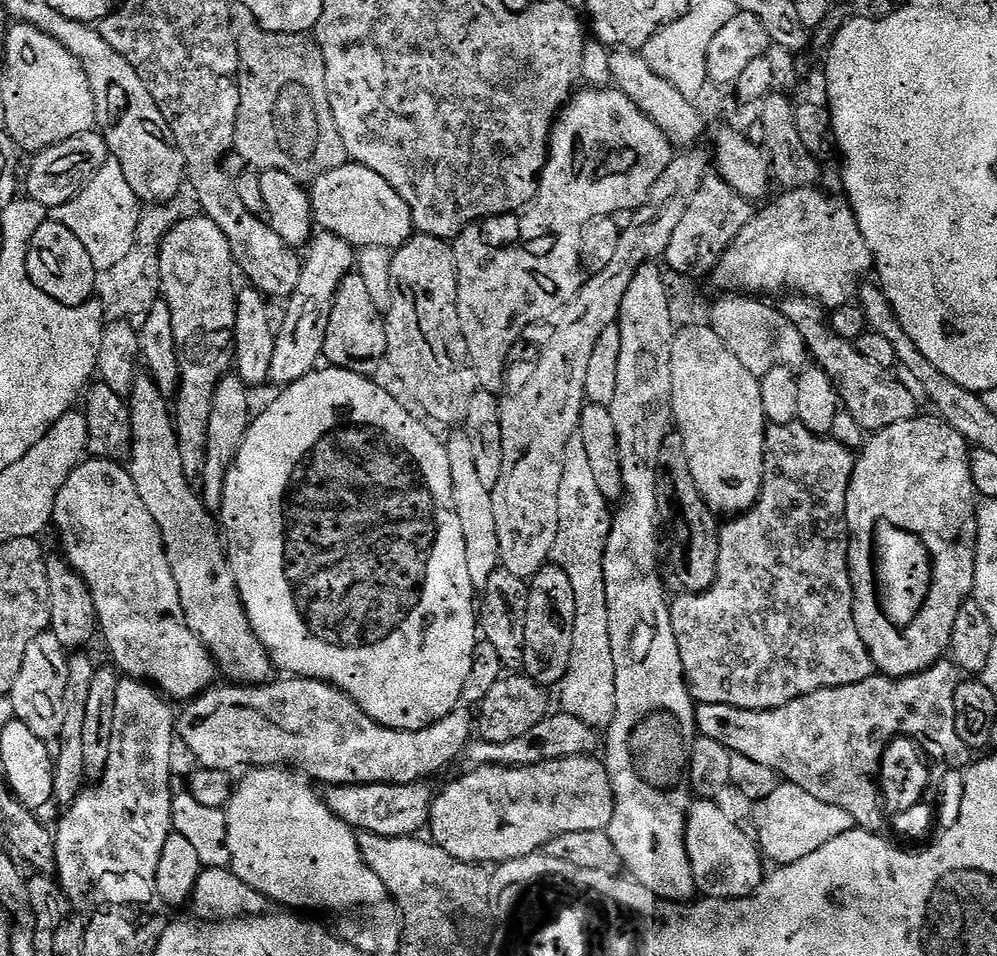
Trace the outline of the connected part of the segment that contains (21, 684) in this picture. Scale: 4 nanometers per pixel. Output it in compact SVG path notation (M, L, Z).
M51 630L38 634L38 638L26 646L22 670L18 670L18 678L10 693L13 717L26 722L26 726L30 726L30 730L45 742L59 741L62 734L62 718L66 718L68 658L69 653Z

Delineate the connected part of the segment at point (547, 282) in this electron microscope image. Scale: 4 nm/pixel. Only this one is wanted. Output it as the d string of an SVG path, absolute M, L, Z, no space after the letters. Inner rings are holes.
M588 86L584 90L577 91L556 118L552 140L548 144L548 161L531 207L523 214L478 220L463 228L454 241L458 318L462 322L472 369L476 372L479 387L486 392L500 394L505 391L504 367L516 339L531 324L563 312L579 294L582 283L580 247L586 222L599 216L615 217L616 212L628 214L645 204L654 182L662 178L662 170L670 166L674 155L674 146L664 131L619 88Z

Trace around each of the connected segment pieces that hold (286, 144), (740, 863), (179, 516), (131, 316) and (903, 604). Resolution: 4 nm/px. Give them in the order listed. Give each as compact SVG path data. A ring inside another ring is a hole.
M239 2L232 6L232 36L238 46L238 86L240 87L240 105L236 123L235 155L245 160L245 165L256 170L269 168L282 170L290 178L301 182L317 180L330 170L349 163L346 142L338 134L334 114L330 110L330 98L326 94L326 66L322 50L311 35L287 36L267 32L261 24Z
M700 798L688 809L684 841L697 889L713 900L742 900L745 896L757 895L766 880L765 857L755 839L749 833L747 836L732 821L731 814L716 803L712 798Z
M140 374L137 375L126 399L132 427L132 454L127 469L134 478L134 486L138 486L138 494L146 510L150 510L154 522L158 522L166 558L170 562L174 582L178 582L178 598L182 602L184 617L194 634L198 634L198 638L208 647L209 654L216 661L219 675L224 676L225 681L233 684L267 684L274 676L272 659L268 657L267 650L252 628L244 603L240 600L236 576L232 573L217 517L204 505L201 493L192 489L193 481L184 473L182 450L178 446L176 421L169 397L160 393L151 376Z
M173 202L167 206L152 206L140 213L140 225L134 238L134 246L130 246L130 254L122 258L110 270L99 273L96 278L95 295L101 304L108 320L125 320L134 329L146 326L146 318L154 302L161 299L160 290L160 244L166 238L168 231L179 220L186 220L193 215L191 203Z
M918 414L906 422L894 422L894 426L886 426L880 432L873 432L864 441L864 447L859 449L856 456L854 474L850 480L848 491L847 518L848 518L848 569L852 579L852 593L854 594L854 622L858 626L858 634L862 634L862 642L866 642L866 650L870 650L870 658L876 663L876 672L882 676L899 678L913 676L925 672L930 666L939 664L945 659L946 653L952 647L952 631L954 618L958 618L958 610L964 601L972 596L974 574L976 573L976 505L978 493L972 481L970 472L972 452L968 441L950 426L941 420L939 415L924 416ZM872 556L916 556L916 568L908 572L908 588L900 581L896 572L888 572L883 576L876 572L872 565Z

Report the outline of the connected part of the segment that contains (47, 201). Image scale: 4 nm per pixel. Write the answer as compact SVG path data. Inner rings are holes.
M99 131L83 132L74 138L66 138L66 142L58 142L31 157L32 165L28 168L28 177L23 177L22 184L28 187L27 199L42 202L49 210L70 202L82 189L92 181L92 176L102 170L102 166L110 159L108 143Z

